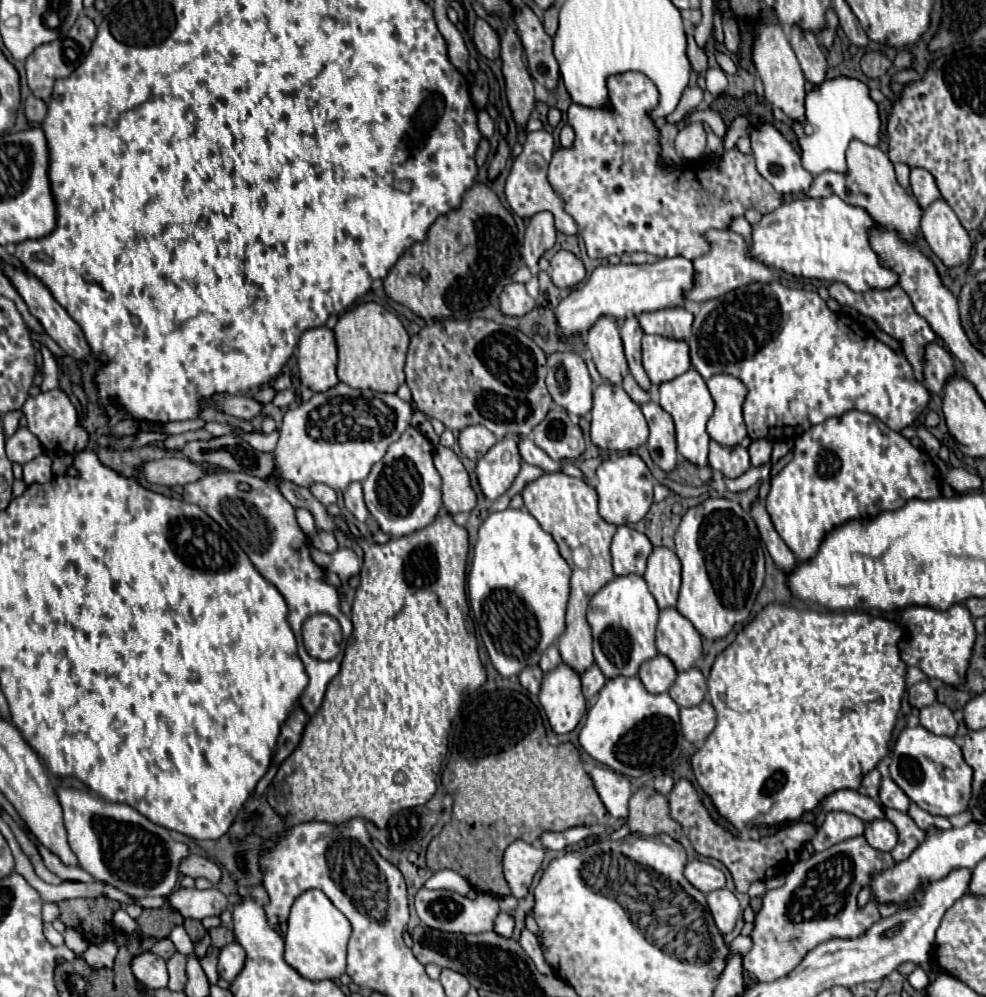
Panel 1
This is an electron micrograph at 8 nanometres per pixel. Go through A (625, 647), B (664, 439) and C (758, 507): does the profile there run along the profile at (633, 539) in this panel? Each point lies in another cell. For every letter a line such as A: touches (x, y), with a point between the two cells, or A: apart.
A: touches (629, 573)
B: apart
C: apart

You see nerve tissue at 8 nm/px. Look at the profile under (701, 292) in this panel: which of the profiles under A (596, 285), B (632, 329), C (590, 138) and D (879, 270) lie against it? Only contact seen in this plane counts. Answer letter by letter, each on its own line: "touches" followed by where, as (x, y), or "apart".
A: touches (693, 282)
B: apart
C: touches (709, 241)
D: touches (759, 259)

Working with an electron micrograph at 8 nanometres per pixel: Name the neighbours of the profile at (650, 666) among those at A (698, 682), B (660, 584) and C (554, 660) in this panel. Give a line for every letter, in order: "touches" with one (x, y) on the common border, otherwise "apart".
A: touches (674, 682)
B: apart
C: apart

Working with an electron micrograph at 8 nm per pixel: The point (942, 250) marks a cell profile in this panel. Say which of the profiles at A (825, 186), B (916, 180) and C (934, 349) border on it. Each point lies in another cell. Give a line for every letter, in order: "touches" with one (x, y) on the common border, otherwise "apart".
A: touches (920, 221)
B: touches (931, 203)
C: apart

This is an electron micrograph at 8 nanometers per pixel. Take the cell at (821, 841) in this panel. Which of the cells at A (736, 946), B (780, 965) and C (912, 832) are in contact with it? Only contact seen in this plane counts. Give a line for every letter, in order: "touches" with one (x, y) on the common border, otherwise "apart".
A: apart
B: touches (838, 842)
C: apart

